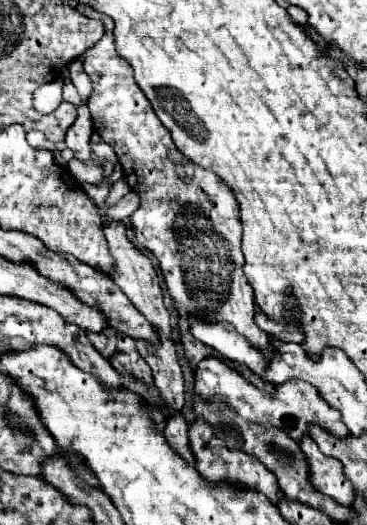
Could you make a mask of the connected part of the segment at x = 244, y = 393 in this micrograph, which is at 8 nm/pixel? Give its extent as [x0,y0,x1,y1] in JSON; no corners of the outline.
[195,357,351,443]

